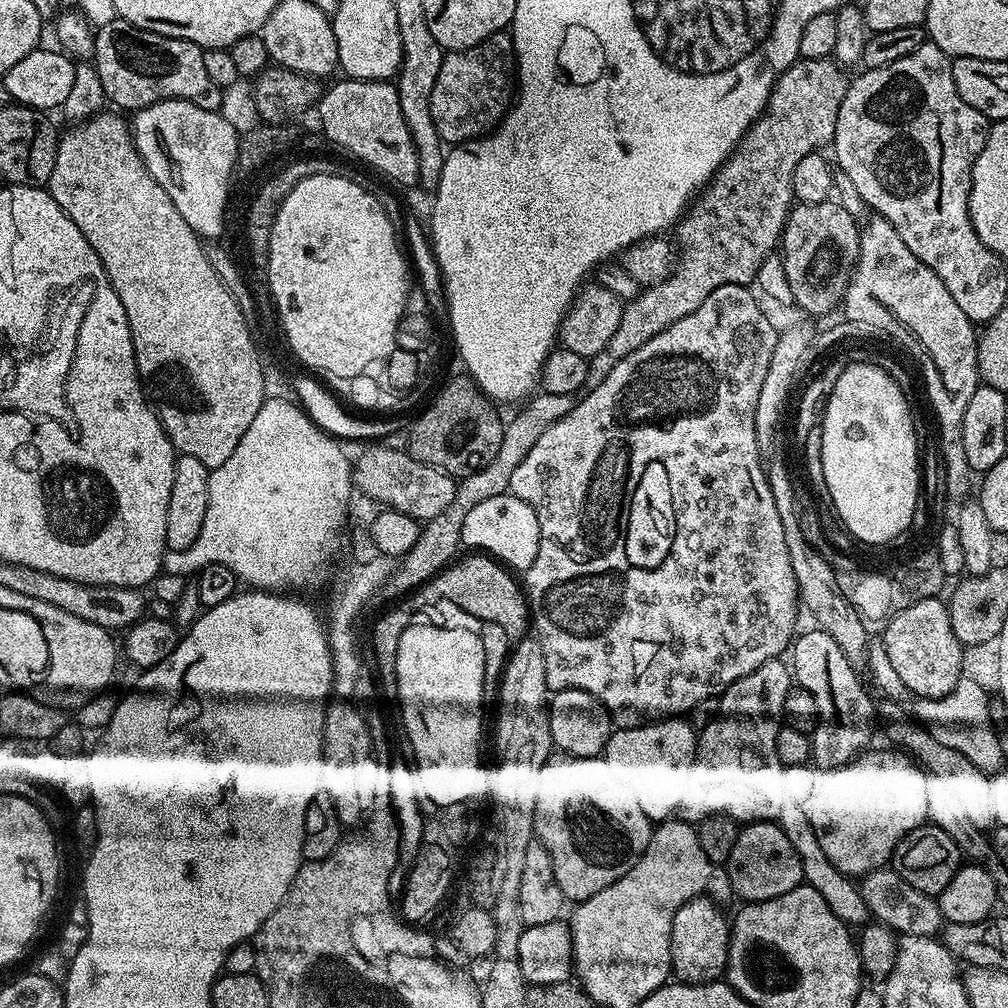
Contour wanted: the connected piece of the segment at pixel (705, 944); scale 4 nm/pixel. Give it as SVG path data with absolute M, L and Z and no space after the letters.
M703 895L686 902L670 930L670 958L672 976L685 984L710 984L725 975L728 966L728 933L730 920L720 913L721 905Z

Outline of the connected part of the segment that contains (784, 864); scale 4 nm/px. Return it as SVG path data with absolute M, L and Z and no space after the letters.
M757 822L744 824L737 831L734 850L730 850L726 867L733 893L737 897L741 896L741 901L755 902L778 898L797 888L805 879L800 852L778 825L776 822Z

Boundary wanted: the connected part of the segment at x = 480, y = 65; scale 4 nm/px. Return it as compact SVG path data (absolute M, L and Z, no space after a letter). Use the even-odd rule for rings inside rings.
M507 31L495 32L490 38L478 42L478 46L447 53L442 62L442 70L438 70L438 78L434 81L434 94L430 94L430 114L434 118L434 126L438 130L441 141L445 145L455 146L466 140L487 136L508 115L517 92L516 47Z

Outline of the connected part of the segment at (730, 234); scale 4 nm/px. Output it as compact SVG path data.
M797 58L796 61L776 79L776 84L772 88L772 96L768 99L768 105L764 107L763 114L753 122L750 130L743 136L739 144L737 144L736 149L732 151L727 162L716 171L715 176L708 181L708 187L701 191L700 195L692 201L688 211L684 213L682 217L683 223L679 225L679 228L681 227L680 232L684 235L684 252L682 248L672 273L662 282L645 287L636 297L625 303L622 322L618 324L618 330L614 332L614 338L610 338L610 342L597 356L593 356L588 360L587 387L589 389L597 388L606 378L606 374L610 374L610 370L614 370L614 366L619 360L626 358L634 350L638 350L638 346L650 342L650 338L654 338L654 334L662 334L662 330L674 326L674 322L678 322L678 318L686 318L686 314L694 314L694 310L698 310L698 306L702 306L702 302L706 302L706 298L710 298L710 294L714 294L714 290L718 290L718 286L726 286L727 284L742 284L748 286L755 281L756 276L760 272L762 262L767 256L773 255L773 253L777 251L784 234L784 223L788 221L788 213L791 212L794 207L794 197L792 194L794 166L798 166L798 161L806 158L806 154L827 149L832 143L834 130L838 122L838 110L842 106L844 92L849 86L849 81L847 79L844 80L844 72L845 69L832 58L826 60L805 60L803 58Z

